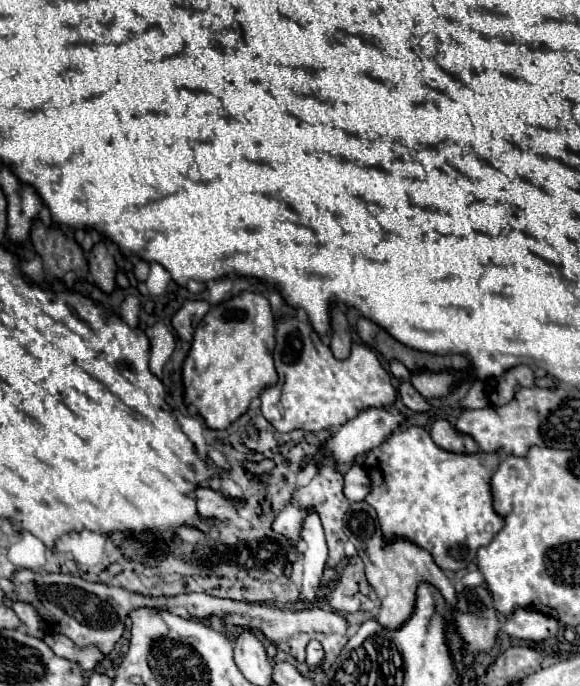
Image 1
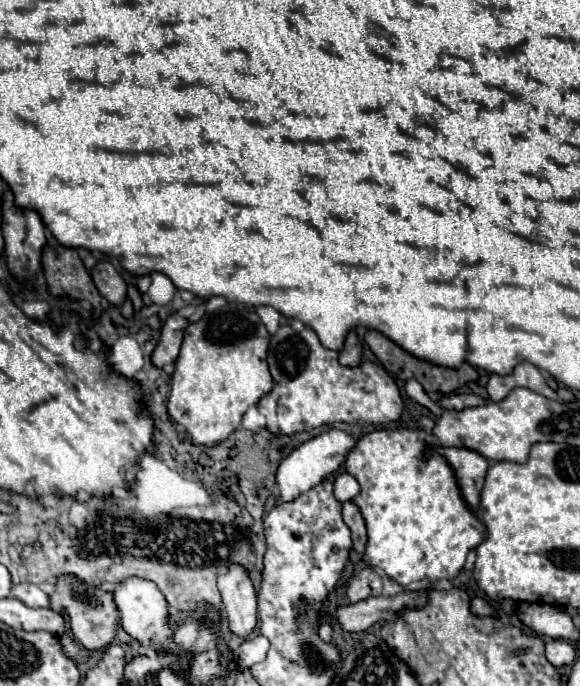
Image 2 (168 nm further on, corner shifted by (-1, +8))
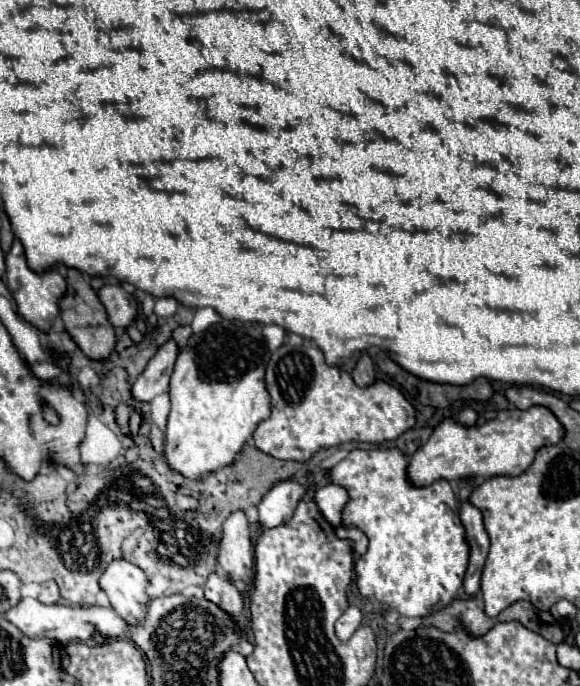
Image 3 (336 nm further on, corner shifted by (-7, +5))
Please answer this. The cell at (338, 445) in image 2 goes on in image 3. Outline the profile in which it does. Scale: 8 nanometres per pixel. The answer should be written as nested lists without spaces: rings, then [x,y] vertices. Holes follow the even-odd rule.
[[[296,479],[282,481],[274,485],[258,503],[258,521],[262,527],[272,529],[282,523],[288,523],[296,511],[298,501],[302,499],[306,487],[300,485]]]

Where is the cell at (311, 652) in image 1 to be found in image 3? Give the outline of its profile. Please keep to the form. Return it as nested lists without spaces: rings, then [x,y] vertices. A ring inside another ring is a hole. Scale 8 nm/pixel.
[[[348,607],[344,613],[342,613],[342,617],[336,621],[336,637],[340,639],[340,641],[346,641],[346,639],[350,639],[352,635],[354,635],[354,631],[360,627],[360,621],[362,621],[362,613],[360,613],[360,609],[356,609],[356,607]]]

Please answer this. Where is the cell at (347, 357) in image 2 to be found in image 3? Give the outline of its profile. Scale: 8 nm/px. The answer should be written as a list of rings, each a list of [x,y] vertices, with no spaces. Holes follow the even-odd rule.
[[[362,353],[362,357],[358,359],[356,367],[352,369],[352,377],[358,383],[358,387],[368,387],[370,383],[376,381],[376,371],[374,371],[374,363],[368,357],[368,353]]]

